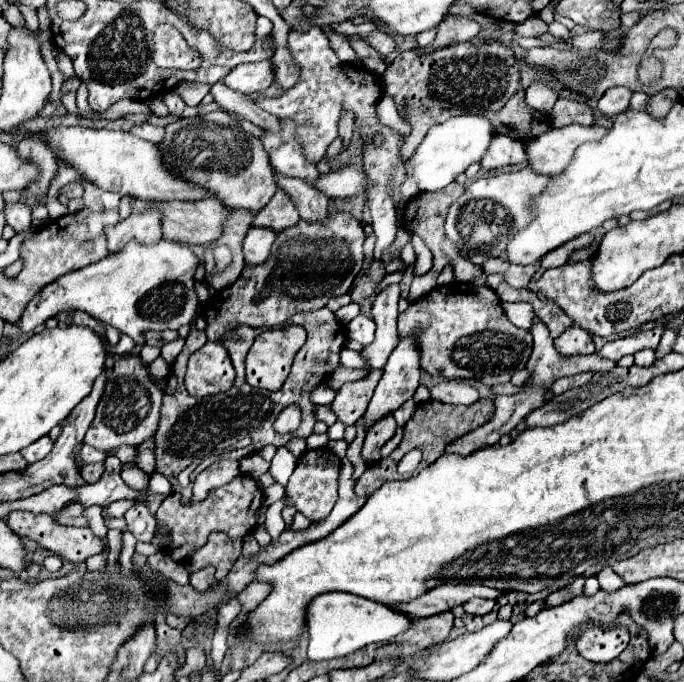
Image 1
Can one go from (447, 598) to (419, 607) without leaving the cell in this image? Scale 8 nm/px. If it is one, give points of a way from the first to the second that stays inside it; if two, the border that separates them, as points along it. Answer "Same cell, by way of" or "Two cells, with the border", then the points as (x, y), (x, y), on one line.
Same cell, by way of (426, 599)

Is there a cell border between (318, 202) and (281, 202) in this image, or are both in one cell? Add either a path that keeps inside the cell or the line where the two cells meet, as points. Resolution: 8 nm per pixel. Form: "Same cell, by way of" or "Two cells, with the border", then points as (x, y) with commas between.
Two cells, with the border (278, 187), (284, 188), (285, 192), (287, 192), (287, 194), (291, 196), (302, 219)

